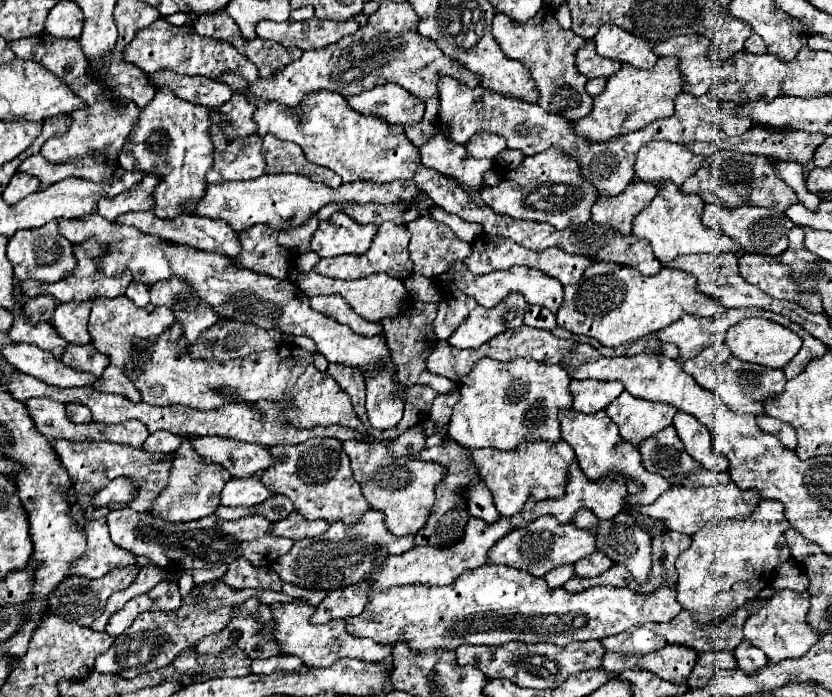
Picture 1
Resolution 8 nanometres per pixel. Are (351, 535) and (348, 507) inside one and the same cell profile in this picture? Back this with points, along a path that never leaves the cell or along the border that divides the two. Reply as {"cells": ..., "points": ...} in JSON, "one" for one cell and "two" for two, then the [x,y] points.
{"cells":"two","points":[[330,525],[338,521],[348,525],[361,523],[364,515],[372,509]]}

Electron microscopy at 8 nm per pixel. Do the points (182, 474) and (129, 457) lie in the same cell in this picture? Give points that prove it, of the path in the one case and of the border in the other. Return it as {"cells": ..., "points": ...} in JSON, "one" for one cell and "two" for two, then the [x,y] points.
{"cells":"two","points":[[150,512],[155,500],[168,486],[170,473],[172,472],[174,461],[176,461],[176,451]]}

